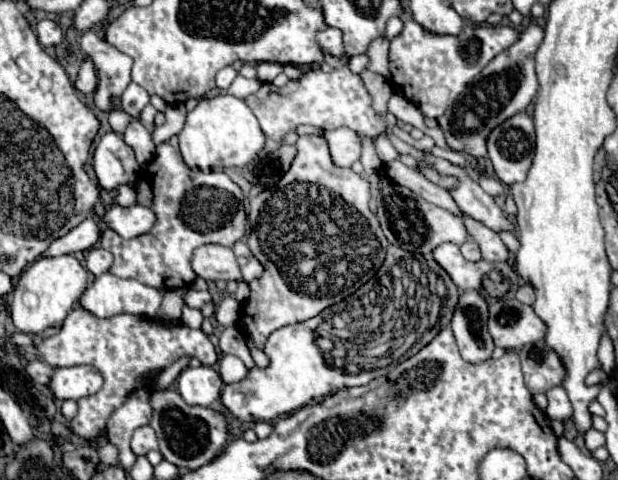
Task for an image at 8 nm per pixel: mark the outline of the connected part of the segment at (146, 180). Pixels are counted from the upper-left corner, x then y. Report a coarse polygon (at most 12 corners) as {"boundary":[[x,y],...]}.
{"boundary":[[156,147],[136,199],[156,215],[134,239],[106,229],[110,273],[190,285],[192,251],[244,237],[222,173]]}

